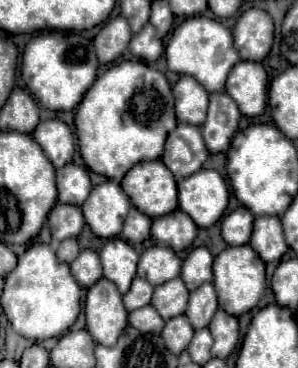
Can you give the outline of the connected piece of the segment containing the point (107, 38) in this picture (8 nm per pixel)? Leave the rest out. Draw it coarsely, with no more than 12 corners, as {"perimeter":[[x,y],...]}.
{"perimeter":[[123,16],[109,20],[93,44],[101,64],[115,62],[129,46]]}

